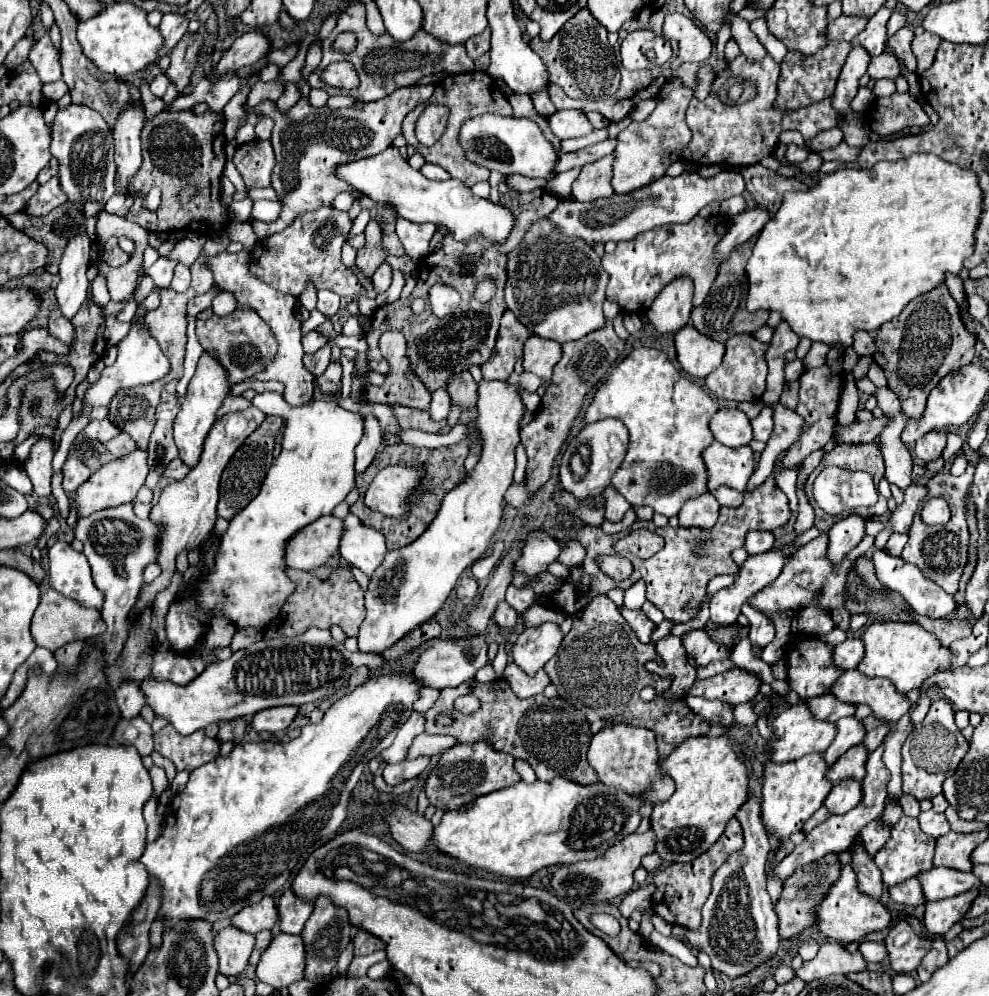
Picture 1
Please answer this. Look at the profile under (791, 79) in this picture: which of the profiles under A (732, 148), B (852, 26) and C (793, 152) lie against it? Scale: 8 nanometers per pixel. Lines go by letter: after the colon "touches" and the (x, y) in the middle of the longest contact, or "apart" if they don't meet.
A: touches (792, 109)
B: touches (842, 40)
C: apart

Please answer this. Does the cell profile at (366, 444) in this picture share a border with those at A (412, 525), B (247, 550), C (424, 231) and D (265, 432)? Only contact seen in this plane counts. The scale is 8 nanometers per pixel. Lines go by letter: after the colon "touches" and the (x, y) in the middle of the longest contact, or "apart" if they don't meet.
A: touches (372, 460)
B: touches (356, 446)
C: apart
D: apart

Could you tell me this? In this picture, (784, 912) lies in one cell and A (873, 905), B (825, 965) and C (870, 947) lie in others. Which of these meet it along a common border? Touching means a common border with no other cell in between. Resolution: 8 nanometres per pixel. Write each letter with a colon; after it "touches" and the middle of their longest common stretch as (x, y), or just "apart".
A: touches (824, 898)
B: apart
C: apart

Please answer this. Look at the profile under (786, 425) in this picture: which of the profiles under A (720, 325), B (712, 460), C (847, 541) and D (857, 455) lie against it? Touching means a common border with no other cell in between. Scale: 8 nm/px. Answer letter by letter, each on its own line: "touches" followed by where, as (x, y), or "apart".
A: apart
B: touches (750, 477)
C: apart
D: apart

